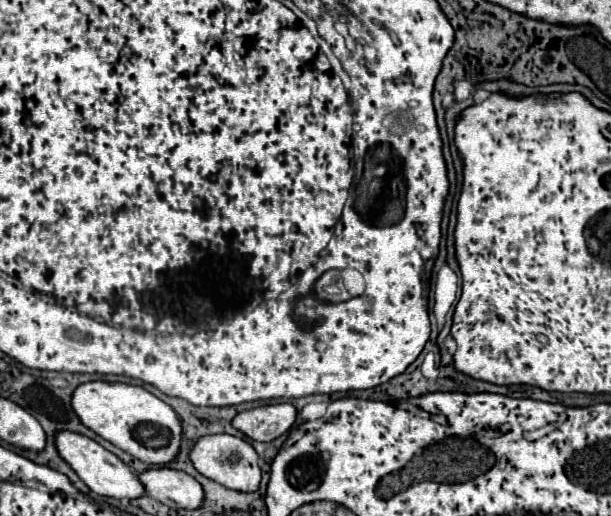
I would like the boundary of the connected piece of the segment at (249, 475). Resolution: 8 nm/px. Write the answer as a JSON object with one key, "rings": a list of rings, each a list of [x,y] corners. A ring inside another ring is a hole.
{"rings":[[[230,434],[202,436],[196,442],[194,450],[190,452],[190,460],[192,460],[194,468],[202,476],[206,476],[206,478],[210,478],[210,480],[230,488],[230,490],[236,490],[236,492],[256,492],[260,488],[262,470],[258,466],[258,454],[252,448],[252,444],[242,440],[242,438],[236,438],[236,436],[230,436]]]}

